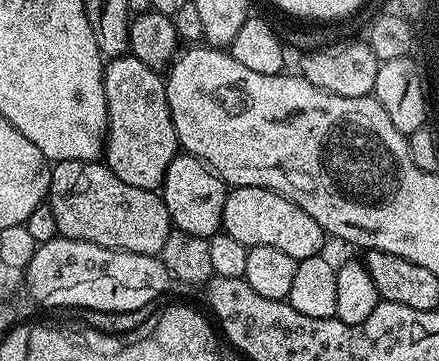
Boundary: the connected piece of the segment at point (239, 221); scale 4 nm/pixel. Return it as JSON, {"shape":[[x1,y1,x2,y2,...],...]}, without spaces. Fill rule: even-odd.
{"shape":[[234,187,227,192,224,201,221,232,232,235,232,239,247,247,277,247,284,255,292,255,296,262,319,256,328,242,328,235,292,199,264,187]]}

